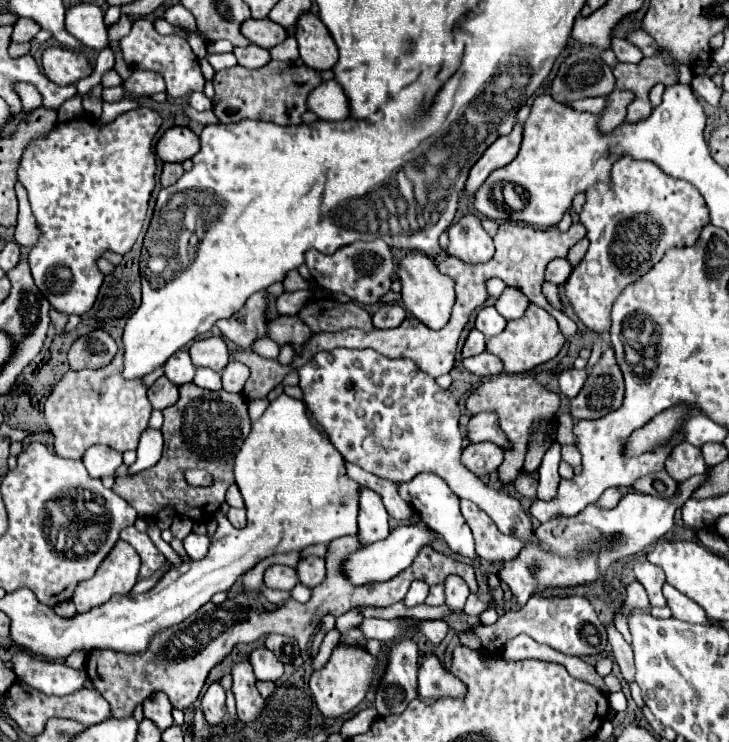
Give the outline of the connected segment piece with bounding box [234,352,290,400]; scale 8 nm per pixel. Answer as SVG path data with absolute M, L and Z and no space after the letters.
M238 352L234 358L250 368L250 378L244 388L244 396L248 400L266 398L266 394L278 386L290 370L290 366L282 366L278 360L266 360L256 352Z

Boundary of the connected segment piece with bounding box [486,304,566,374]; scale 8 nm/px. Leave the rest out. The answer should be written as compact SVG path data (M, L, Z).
M530 304L530 308L526 310L526 314L520 320L508 322L504 332L500 332L498 336L492 336L488 340L486 350L504 362L506 374L524 374L524 372L532 370L534 366L552 360L560 352L566 338L558 330L560 328L558 328L556 320L546 310L542 310L536 304Z

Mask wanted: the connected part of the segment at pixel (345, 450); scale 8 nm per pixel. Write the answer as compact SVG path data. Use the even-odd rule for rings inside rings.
M334 348L312 356L306 364L298 368L298 386L304 392L306 408L318 426L324 428L330 444L342 454L346 462L358 464L362 470L392 480L396 484L412 480L416 474L432 472L446 480L450 490L464 500L480 506L504 534L514 534L522 542L536 542L530 514L522 508L520 500L508 496L506 492L490 488L482 478L474 476L460 460L462 454L462 434L458 428L460 408L450 390L442 390L434 378L420 372L412 360L392 360L374 350L348 350Z

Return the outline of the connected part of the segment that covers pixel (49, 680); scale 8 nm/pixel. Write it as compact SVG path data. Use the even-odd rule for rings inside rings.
M24 650L12 656L12 672L18 680L24 680L28 686L54 696L66 696L84 686L86 672L74 670L64 662L50 662L38 656L32 656Z

